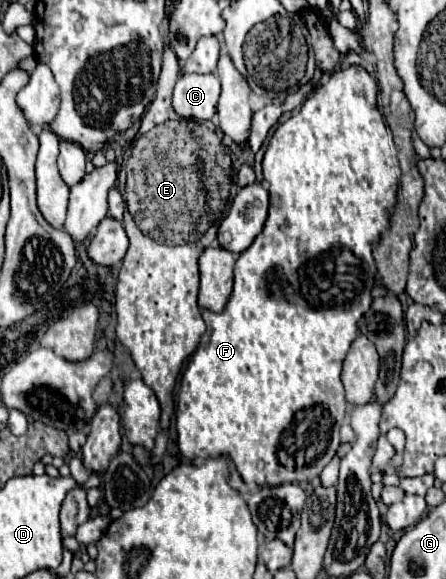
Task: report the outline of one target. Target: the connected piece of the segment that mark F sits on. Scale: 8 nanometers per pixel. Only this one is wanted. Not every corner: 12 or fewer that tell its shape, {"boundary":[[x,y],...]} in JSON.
{"boundary":[[362,66],[262,160],[182,376],[188,458],[316,478],[398,158]]}

